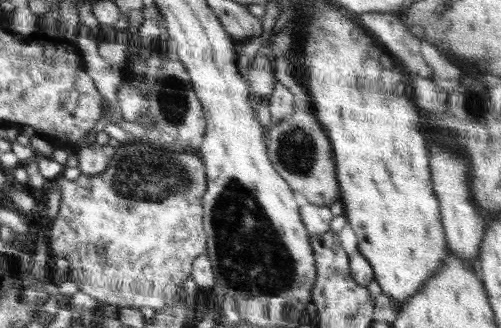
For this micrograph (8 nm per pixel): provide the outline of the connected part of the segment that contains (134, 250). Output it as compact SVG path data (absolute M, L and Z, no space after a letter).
M136 139L133 142L125 143L123 145L120 145L118 147L115 147L114 155L112 156L112 159L110 160L110 163L108 164L108 167L100 171L96 175L90 175L90 174L80 174L80 176L76 180L66 180L64 176L57 177L56 179L53 179L49 182L47 192L50 192L49 188L53 188L54 186L60 188L61 193L61 200L59 204L59 211L57 213L57 216L55 219L51 220L51 228L50 228L50 241L49 247L53 251L51 253L51 257L63 257L68 261L69 263L69 269L71 272L71 279L74 281L74 283L78 287L78 291L82 291L83 293L89 295L90 297L94 298L98 303L100 304L107 304L116 306L118 309L124 308L124 307L130 307L130 308L136 308L140 309L142 307L149 307L153 310L160 310L164 308L168 308L168 306L174 306L176 304L176 298L178 298L178 290L180 290L180 286L184 284L186 280L188 280L188 277L192 274L192 265L194 263L194 260L199 255L202 255L203 253L206 254L206 246L207 246L207 235L205 234L204 228L203 228L203 205L202 205L202 198L204 195L204 192L207 188L207 177L205 174L205 167L203 164L203 161L201 160L201 155L197 151L193 150L175 150L175 149L166 149L162 147L158 147L156 145L152 145L152 143L146 141L146 139Z

